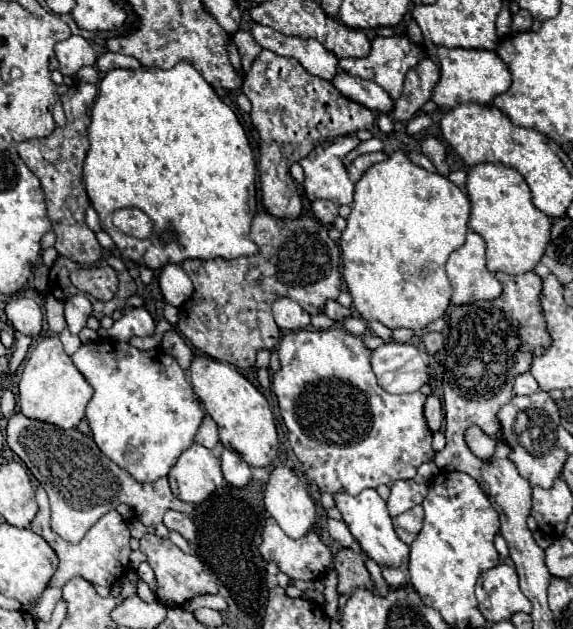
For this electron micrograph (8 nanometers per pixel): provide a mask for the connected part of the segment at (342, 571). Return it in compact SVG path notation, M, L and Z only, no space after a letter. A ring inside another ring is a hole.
M342 548L334 556L334 568L338 572L338 594L350 596L358 588L366 588L366 590L374 588L372 578L364 566L362 554Z

